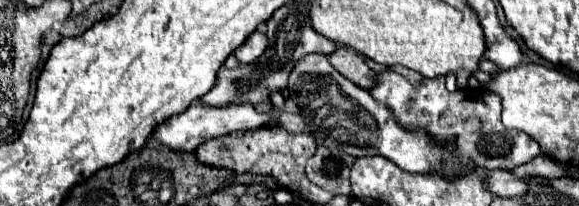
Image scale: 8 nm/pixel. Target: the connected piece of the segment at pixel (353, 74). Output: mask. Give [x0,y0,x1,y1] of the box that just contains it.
[328,47,376,89]

